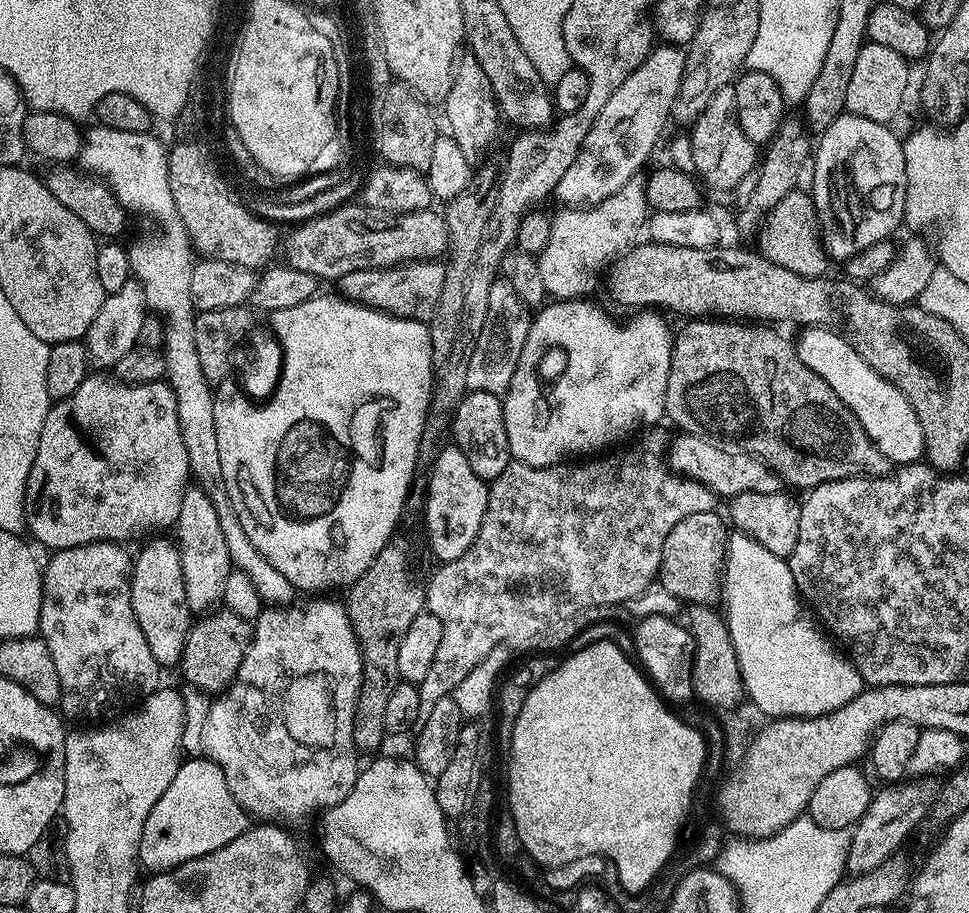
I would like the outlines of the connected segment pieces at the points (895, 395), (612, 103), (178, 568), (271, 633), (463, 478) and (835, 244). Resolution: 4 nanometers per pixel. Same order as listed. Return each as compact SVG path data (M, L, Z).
M808 326L803 329L800 340L795 341L796 353L838 398L842 398L844 405L852 411L854 418L866 430L866 434L886 454L886 458L893 465L903 466L915 464L925 459L924 435L922 434L922 422L918 422L918 414L914 406L906 398L906 394L898 386L894 386L858 350L854 350L845 342L844 337L827 328Z
M667 42L653 47L646 62L642 62L642 66L638 66L638 70L634 70L634 74L630 74L630 78L626 78L614 94L610 94L606 106L602 106L602 114L594 118L594 126L590 126L590 134L586 134L586 142L582 142L578 158L574 158L570 170L566 170L566 174L562 174L562 182L558 182L555 199L560 199L569 209L581 210L602 203L637 179L636 171L651 158L664 127L672 120L674 98L678 98L687 62L683 47Z
M171 539L168 540L152 540L134 556L130 564L130 602L134 606L134 618L138 618L142 634L146 634L152 657L161 666L176 666L182 658L188 631L194 623L194 614L186 598L180 549Z
M308 598L305 599L308 600L305 604L292 602L287 606L268 606L261 611L254 621L252 641L246 650L246 658L242 658L242 666L238 666L238 674L232 683L209 703L206 726L202 728L200 746L203 755L214 761L222 770L222 774L226 774L226 786L230 786L230 794L234 794L245 812L253 817L260 816L256 818L263 818L268 822L279 821L279 816L304 816L307 812L319 813L321 810L330 809L350 794L356 782L358 749L354 742L354 716L362 682L364 658L360 653L360 639L352 628L347 607L341 601L339 604L336 600L328 599L332 598Z
M454 442L445 443L437 451L431 464L422 509L428 544L437 556L437 561L457 560L462 558L462 554L466 554L466 550L470 550L474 538L478 538L478 530L482 526L488 505L489 485L478 474L474 474L466 454L462 454L462 450Z
M845 114L838 117L825 132L819 133L814 159L810 164L810 195L816 207L816 223L822 247L833 261L846 262L854 254L866 250L866 246L889 239L893 235L891 232L904 224L906 178L910 169L906 166L901 137L896 137L890 129L888 124Z

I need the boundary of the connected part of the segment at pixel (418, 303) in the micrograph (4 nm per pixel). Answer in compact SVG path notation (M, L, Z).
M439 259L412 260L409 264L401 264L394 268L371 268L370 270L354 270L346 274L342 281L343 295L370 308L383 310L390 316L400 316L404 320L430 322L438 310L438 298L442 298L442 286L446 283L446 267Z

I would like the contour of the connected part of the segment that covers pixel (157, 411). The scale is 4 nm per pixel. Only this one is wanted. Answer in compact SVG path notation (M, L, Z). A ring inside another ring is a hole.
M104 370L93 371L82 382L82 386L78 386L78 390L70 394L70 398L55 401L46 414L46 422L42 426L42 434L38 442L38 454L34 458L34 466L30 470L30 478L24 495L24 519L27 531L29 533L32 531L31 539L37 545L38 543L45 544L48 550L101 542L125 542L124 540L132 540L135 536L150 531L151 528L171 529L178 518L178 510L182 510L185 481L183 482L184 476L180 473L180 464L182 468L182 461L186 457L186 446L182 442L176 395L173 394L167 382L129 382L127 379L119 380L116 376L108 375L112 374Z

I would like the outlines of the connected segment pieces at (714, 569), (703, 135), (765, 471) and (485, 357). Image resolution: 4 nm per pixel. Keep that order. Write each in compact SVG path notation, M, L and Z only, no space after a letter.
M719 511L689 514L666 534L666 543L662 546L662 562L658 582L670 590L680 601L688 604L713 603L722 588L724 570L724 549L730 535L726 520Z
M735 83L714 90L706 110L702 110L702 114L698 114L696 121L690 125L690 139L695 175L707 187L736 188L738 182L742 182L742 178L746 178L746 174L750 174L757 167L757 145L752 144L750 138L746 138L739 122Z
M680 434L677 437L677 440L668 448L667 467L673 473L679 474L689 481L703 484L717 497L731 498L747 492L774 494L781 491L780 477L769 470L763 459L753 456L751 452L743 451L736 446L725 446L715 439L703 436Z
M503 278L496 279L490 286L490 298L486 298L486 322L482 322L482 326L475 333L477 336L474 336L472 353L466 364L466 382L471 391L503 397L514 378L514 370L518 370L518 358L522 358L522 346L526 346L529 323L529 309L524 307L522 298L518 298L514 286L510 286L510 282Z

